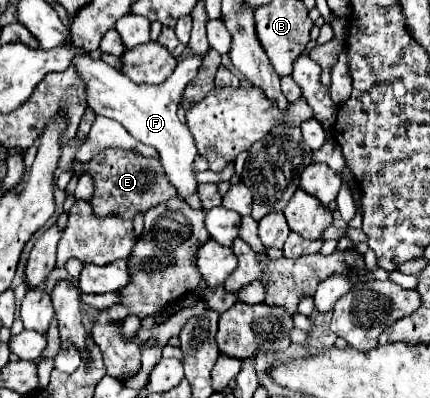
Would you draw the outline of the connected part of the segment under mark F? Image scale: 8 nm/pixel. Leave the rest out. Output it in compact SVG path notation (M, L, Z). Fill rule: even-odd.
M87 54L75 58L75 68L87 84L87 104L95 110L95 114L117 120L141 144L153 146L161 156L165 174L169 176L171 184L177 188L181 198L187 198L189 194L197 192L197 182L193 178L193 160L197 156L197 148L191 132L177 118L177 104L181 100L183 88L197 76L203 60L205 56L193 54L181 60L175 72L163 84L149 86L131 82L125 74L117 72L103 60L91 60Z

